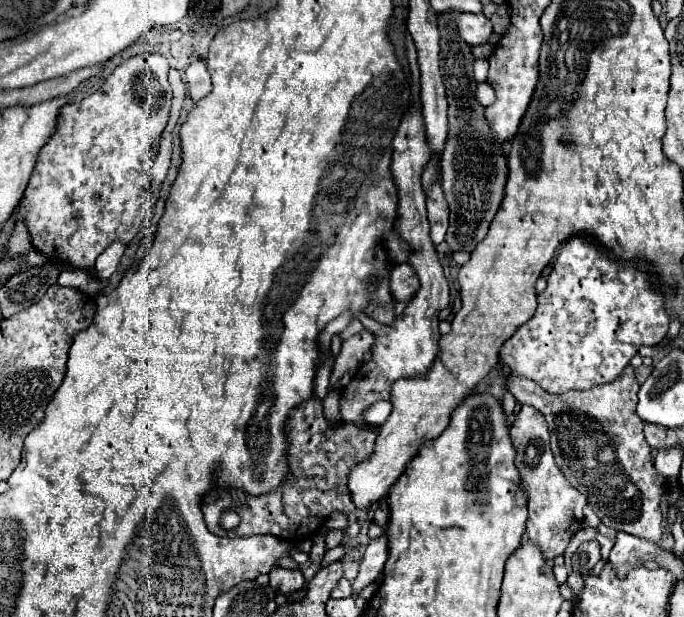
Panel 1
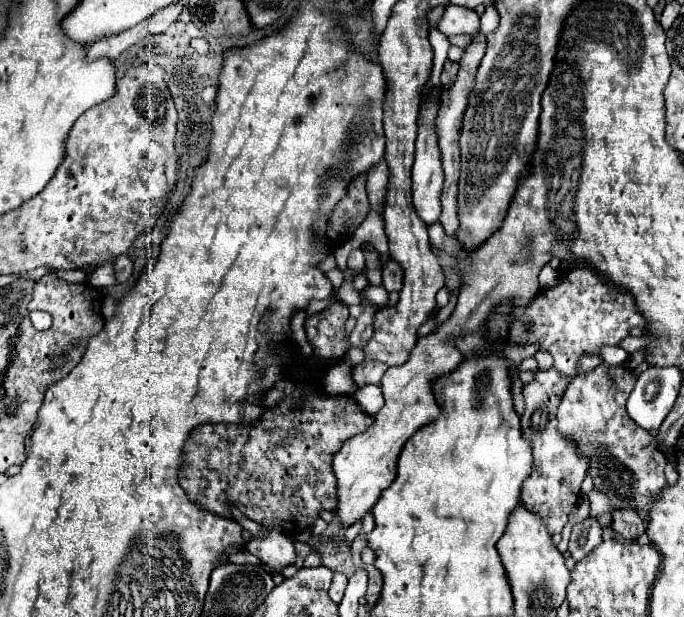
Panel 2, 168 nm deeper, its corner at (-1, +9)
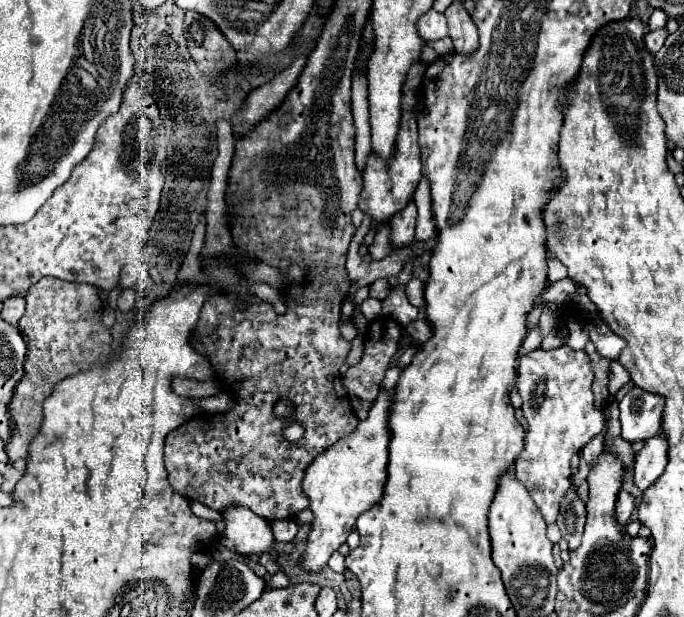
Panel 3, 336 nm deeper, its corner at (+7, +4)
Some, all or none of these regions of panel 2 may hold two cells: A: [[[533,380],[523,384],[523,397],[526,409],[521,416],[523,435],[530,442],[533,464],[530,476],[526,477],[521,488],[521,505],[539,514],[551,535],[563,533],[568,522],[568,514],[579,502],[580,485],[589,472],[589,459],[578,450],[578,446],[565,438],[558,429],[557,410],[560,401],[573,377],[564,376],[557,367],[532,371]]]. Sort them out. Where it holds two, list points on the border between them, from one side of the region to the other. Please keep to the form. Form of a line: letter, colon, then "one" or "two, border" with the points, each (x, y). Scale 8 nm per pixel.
A: one

